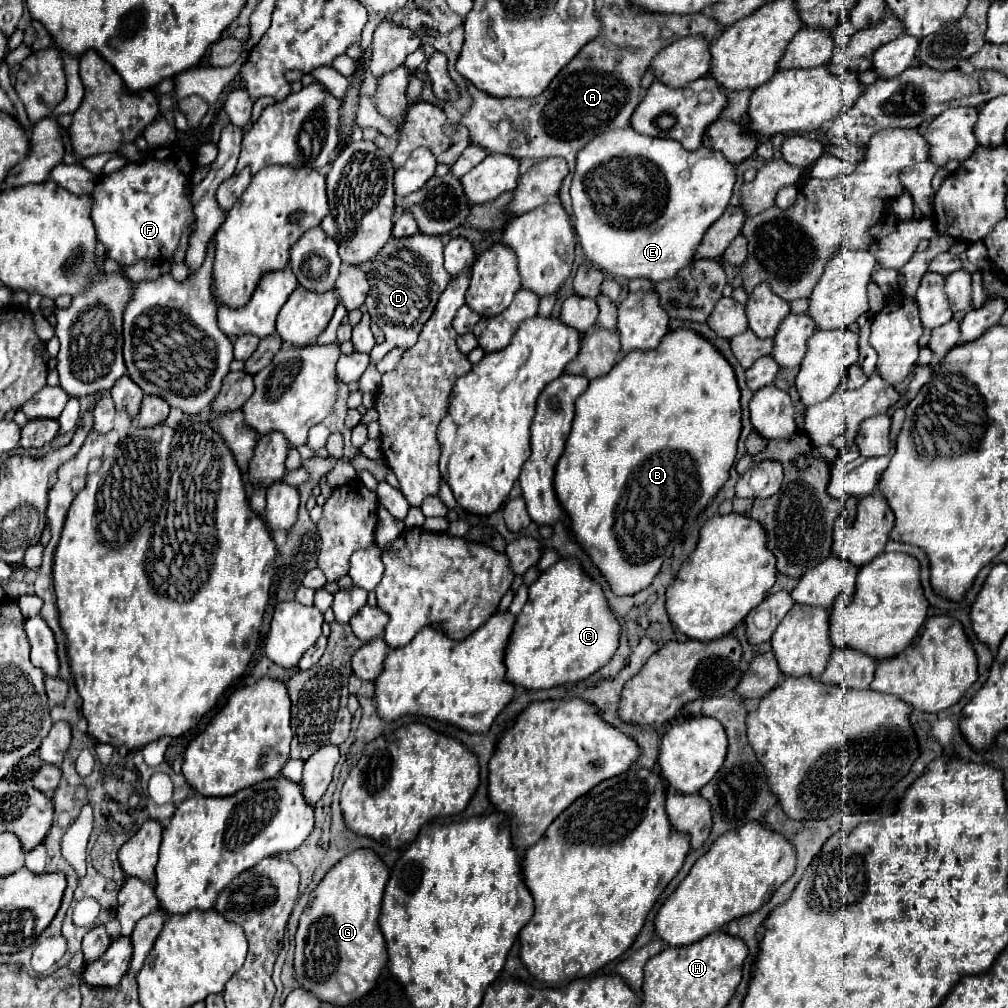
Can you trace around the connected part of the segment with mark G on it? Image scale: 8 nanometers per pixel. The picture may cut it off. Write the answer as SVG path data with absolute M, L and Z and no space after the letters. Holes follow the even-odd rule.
M358 850L358 854L348 854L340 864L328 870L328 876L316 886L312 892L304 914L300 916L296 930L296 952L294 952L294 974L300 988L312 992L320 1002L330 1002L336 1006L348 1006L358 1000L366 992L370 992L376 984L378 974L386 966L386 940L378 926L378 916L382 908L382 894L386 882L390 878L390 870L372 850ZM344 978L354 982L354 988L344 992Z

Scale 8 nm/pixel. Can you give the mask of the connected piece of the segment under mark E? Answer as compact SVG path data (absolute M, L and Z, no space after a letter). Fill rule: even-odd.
M632 126L614 128L612 132L602 132L578 152L570 186L576 234L596 268L618 278L646 278L658 284L692 264L704 232L726 210L734 182L736 166L712 148L702 146L688 152L672 138L644 136ZM624 156L644 158L644 170L650 170L650 190L642 194L642 202L636 208L622 204L606 208L602 202L588 202L588 172Z

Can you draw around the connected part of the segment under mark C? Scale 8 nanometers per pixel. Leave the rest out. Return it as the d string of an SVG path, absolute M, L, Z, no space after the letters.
M574 558L558 560L554 566L544 570L538 580L528 588L528 602L516 616L514 630L504 654L506 680L526 690L548 690L566 682L578 682L600 670L618 648L620 624L610 612L602 588L578 566Z

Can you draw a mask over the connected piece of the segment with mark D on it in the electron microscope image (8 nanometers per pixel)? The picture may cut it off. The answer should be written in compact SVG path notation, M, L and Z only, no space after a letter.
M420 232L410 238L392 238L372 260L372 270L368 272L370 292L366 296L366 306L372 322L378 324L384 332L384 342L378 348L382 350L382 354L394 348L412 348L412 344L416 344L418 340L422 326L432 316L440 292L444 292L452 278L444 270L442 248L444 244L440 236L426 236Z

